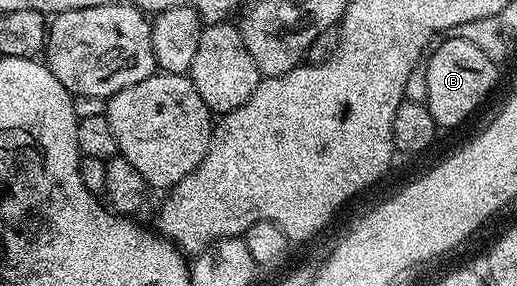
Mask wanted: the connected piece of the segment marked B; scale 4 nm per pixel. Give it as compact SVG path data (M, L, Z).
M471 40L438 41L436 46L428 55L429 62L427 58L424 63L425 102L438 127L457 126L492 92L499 66L483 52L479 52Z

